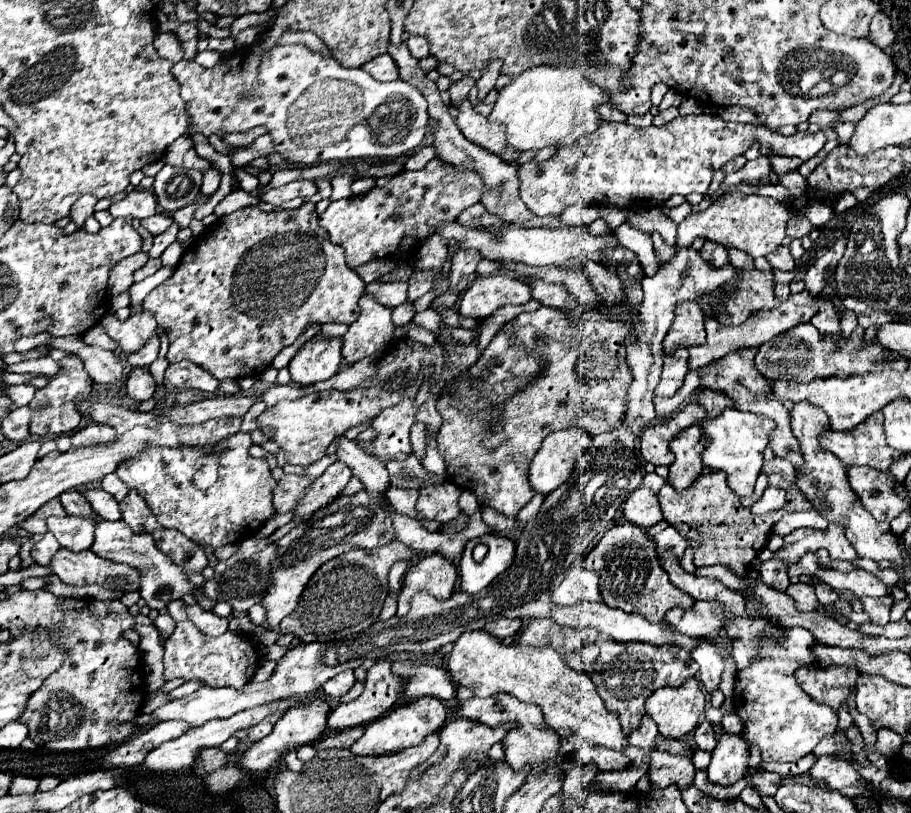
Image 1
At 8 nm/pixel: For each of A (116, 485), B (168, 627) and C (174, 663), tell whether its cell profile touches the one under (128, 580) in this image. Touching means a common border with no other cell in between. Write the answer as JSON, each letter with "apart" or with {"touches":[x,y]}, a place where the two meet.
{"A":"apart","B":"apart","C":"apart"}

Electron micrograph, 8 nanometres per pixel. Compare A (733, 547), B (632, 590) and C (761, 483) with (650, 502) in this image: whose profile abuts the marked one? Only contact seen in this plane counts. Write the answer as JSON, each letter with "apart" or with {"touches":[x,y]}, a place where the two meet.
{"A":{"touches":[660,506]},"B":{"touches":[637,526]},"C":"apart"}

